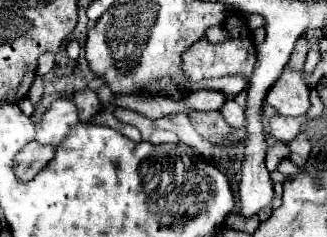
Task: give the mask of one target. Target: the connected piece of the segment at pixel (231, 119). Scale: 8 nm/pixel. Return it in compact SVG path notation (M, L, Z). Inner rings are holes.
M225 101L223 107L219 109L219 113L223 115L223 119L231 125L231 127L245 127L245 107L237 105L235 101Z

